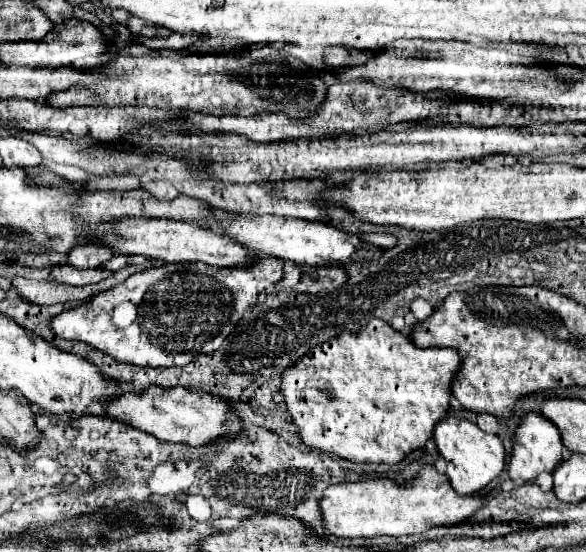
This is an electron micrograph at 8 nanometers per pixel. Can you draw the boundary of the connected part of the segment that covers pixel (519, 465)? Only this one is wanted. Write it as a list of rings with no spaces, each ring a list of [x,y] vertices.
[[[526,413],[520,417],[516,433],[512,435],[512,453],[508,461],[508,475],[510,479],[530,483],[542,471],[554,471],[554,467],[564,459],[566,451],[560,439],[560,433],[552,421],[538,413]]]

